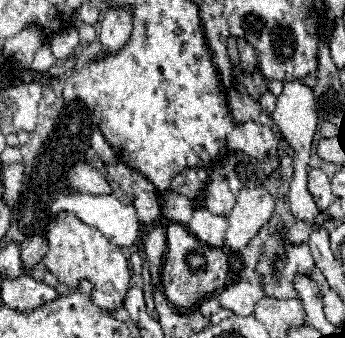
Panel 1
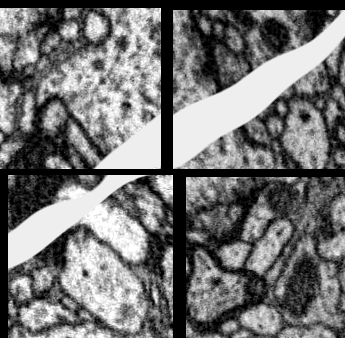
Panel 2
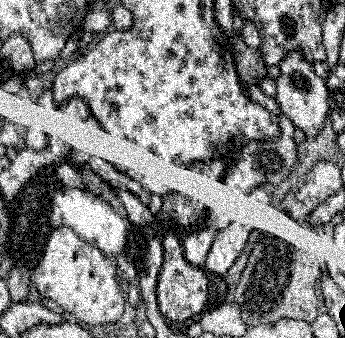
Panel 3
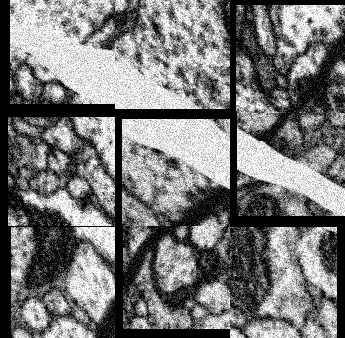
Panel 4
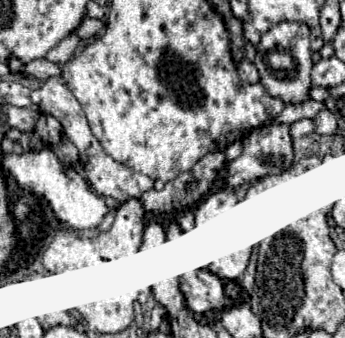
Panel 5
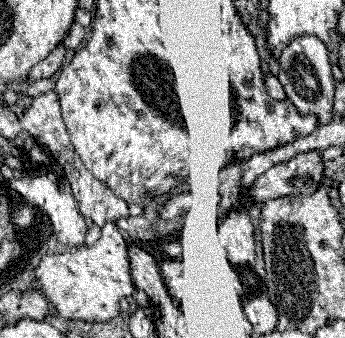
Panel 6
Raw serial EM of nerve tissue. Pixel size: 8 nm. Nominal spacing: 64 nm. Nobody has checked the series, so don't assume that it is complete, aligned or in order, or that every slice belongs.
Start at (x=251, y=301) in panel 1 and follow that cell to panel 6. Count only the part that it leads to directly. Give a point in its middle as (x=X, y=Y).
(x=262, y=313)

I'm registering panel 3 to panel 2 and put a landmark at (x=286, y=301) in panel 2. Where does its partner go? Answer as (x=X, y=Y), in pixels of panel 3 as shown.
(x=251, y=296)

